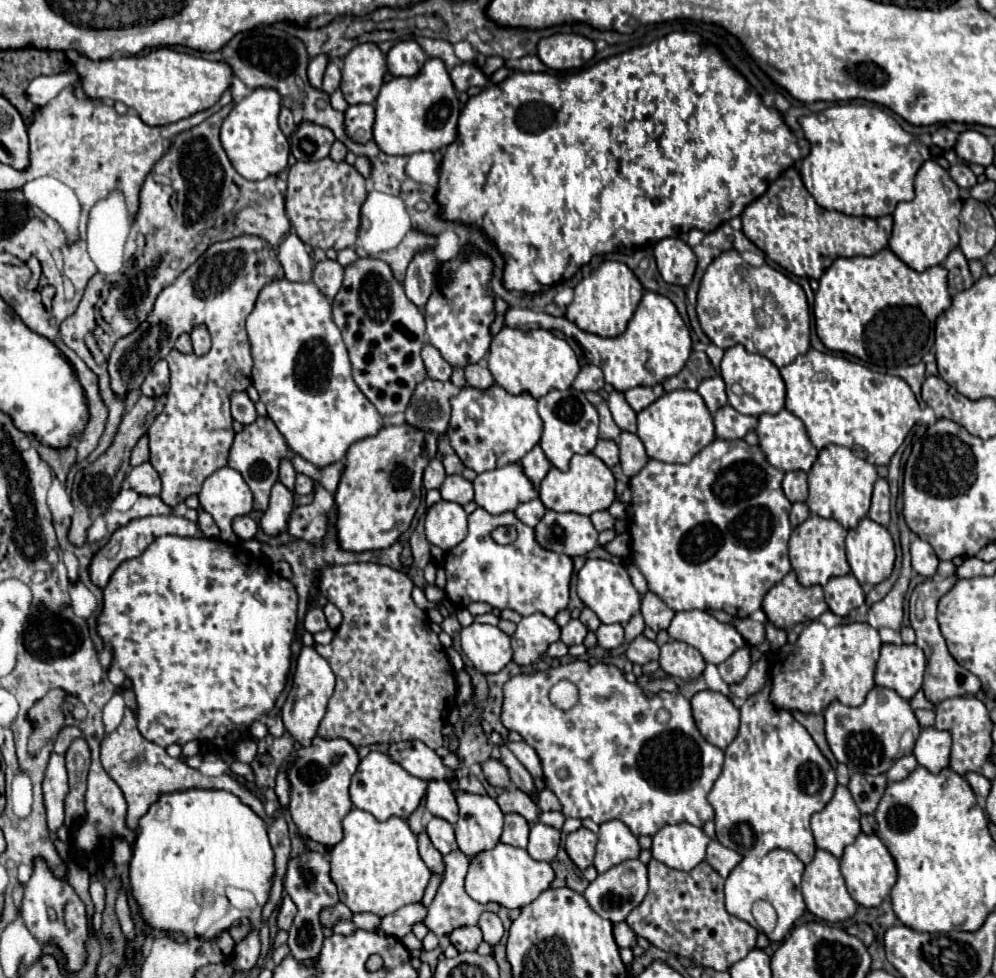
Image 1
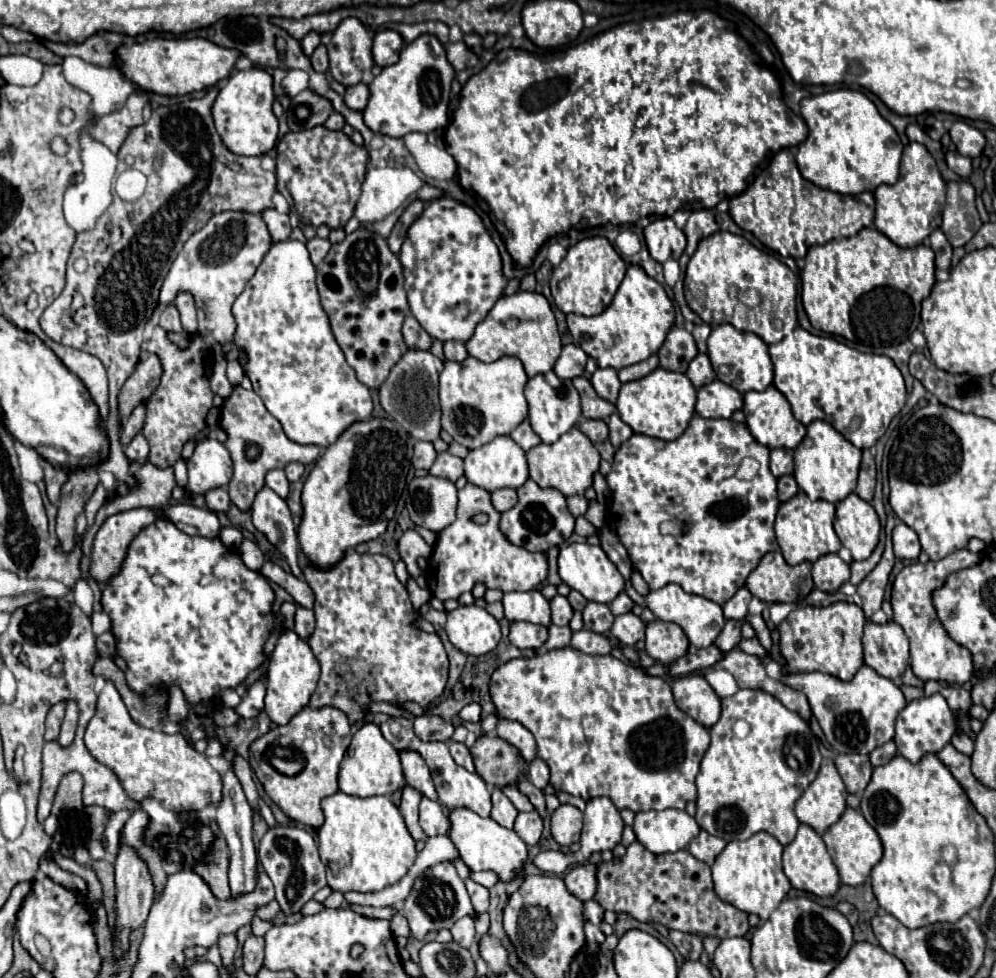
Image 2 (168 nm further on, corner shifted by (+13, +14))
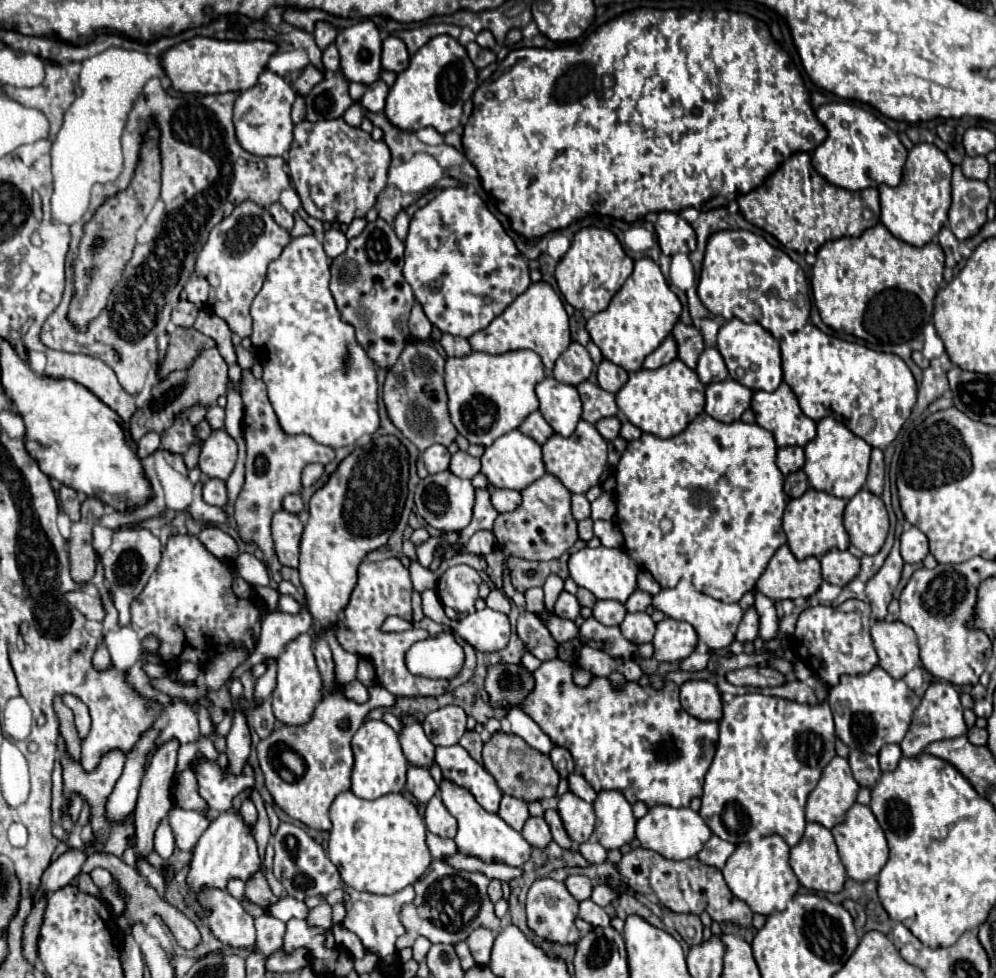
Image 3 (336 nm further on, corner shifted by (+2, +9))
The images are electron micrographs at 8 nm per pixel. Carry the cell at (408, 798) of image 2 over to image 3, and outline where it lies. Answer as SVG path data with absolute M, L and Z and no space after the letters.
M408 767L408 783L406 783L406 789L420 803L430 801L438 793L438 787L436 787L430 771L428 769L420 769L420 767Z

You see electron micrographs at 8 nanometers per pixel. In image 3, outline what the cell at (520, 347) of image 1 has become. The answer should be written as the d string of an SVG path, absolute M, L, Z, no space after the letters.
M540 281L532 283L502 315L498 315L484 331L474 333L470 339L472 351L482 351L490 355L502 355L508 351L518 349L530 349L540 355L544 369L552 371L554 361L568 349L570 345L570 325L568 325L568 313L556 295L556 291Z

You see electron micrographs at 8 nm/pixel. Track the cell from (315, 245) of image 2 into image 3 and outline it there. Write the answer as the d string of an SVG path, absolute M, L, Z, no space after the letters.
M338 229L326 231L326 235L324 235L324 251L326 251L326 255L330 259L342 255L346 251L346 245L348 245L348 239L344 237L342 231L338 231Z

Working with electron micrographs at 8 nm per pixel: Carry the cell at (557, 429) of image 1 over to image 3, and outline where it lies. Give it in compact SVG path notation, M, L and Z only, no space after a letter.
M552 375L536 385L540 413L548 425L562 437L570 437L582 417L582 401L574 385L560 383Z

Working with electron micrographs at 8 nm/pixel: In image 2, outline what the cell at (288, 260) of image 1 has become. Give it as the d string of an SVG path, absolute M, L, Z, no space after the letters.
M269 208L261 216L263 216L263 220L269 228L269 234L271 234L273 242L283 242L283 240L289 238L291 226L289 226L289 216L287 214L279 214L275 208Z

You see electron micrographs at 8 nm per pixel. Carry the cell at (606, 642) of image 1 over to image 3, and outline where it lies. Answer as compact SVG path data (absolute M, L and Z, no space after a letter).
M610 599L598 601L592 611L594 611L594 619L602 625L620 625L626 617L624 605L618 601L610 601Z

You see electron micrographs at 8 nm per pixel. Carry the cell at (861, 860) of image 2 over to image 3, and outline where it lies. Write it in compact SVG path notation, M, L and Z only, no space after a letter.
M854 803L852 809L848 811L846 819L832 829L832 835L836 839L840 859L846 867L846 873L848 873L850 879L854 879L858 883L864 883L864 881L876 877L880 873L880 869L886 865L886 861L888 861L888 843L886 843L884 831L880 829L876 817L872 815L872 811L866 805Z

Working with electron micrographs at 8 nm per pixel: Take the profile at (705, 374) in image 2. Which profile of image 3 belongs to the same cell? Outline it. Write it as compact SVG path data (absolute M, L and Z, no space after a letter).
M710 347L710 349L702 351L702 355L698 359L696 373L698 373L698 377L704 385L728 379L728 369L726 369L724 359L722 359L722 355L716 347Z

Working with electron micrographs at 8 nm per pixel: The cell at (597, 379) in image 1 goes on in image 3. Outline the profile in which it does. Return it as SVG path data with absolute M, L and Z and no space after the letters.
M572 343L556 361L552 375L568 385L578 385L590 377L594 369L594 363L590 359L590 353L580 343Z

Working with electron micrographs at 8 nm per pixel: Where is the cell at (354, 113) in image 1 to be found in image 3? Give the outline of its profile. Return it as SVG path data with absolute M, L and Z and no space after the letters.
M378 79L372 85L368 85L368 89L366 89L366 93L364 93L360 103L362 103L364 109L368 109L372 113L378 113L378 111L384 109L386 95L388 95L388 85L382 79Z

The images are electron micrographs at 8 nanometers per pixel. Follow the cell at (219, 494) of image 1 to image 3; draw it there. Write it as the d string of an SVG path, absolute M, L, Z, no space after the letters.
M212 431L210 437L206 439L204 443L204 449L200 453L200 471L202 471L202 477L204 479L220 479L220 481L226 481L230 477L230 473L234 471L234 465L236 465L236 443L234 439L224 431Z

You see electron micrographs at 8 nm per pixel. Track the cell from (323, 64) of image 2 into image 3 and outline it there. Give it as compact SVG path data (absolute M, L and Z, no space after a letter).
M330 45L324 55L322 55L322 63L324 63L324 69L328 73L336 73L340 69L340 57L338 57L338 49L336 45Z

